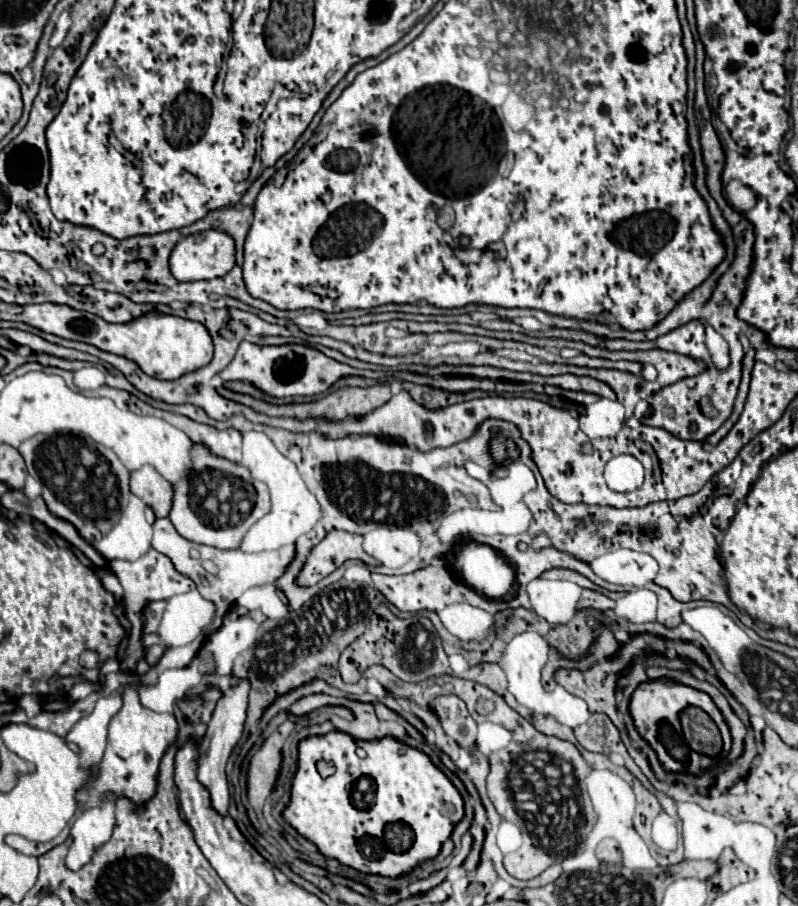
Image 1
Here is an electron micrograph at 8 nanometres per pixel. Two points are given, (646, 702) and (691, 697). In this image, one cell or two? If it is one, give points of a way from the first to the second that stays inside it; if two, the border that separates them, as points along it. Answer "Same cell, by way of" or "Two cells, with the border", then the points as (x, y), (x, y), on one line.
Same cell, by way of (653, 699)

